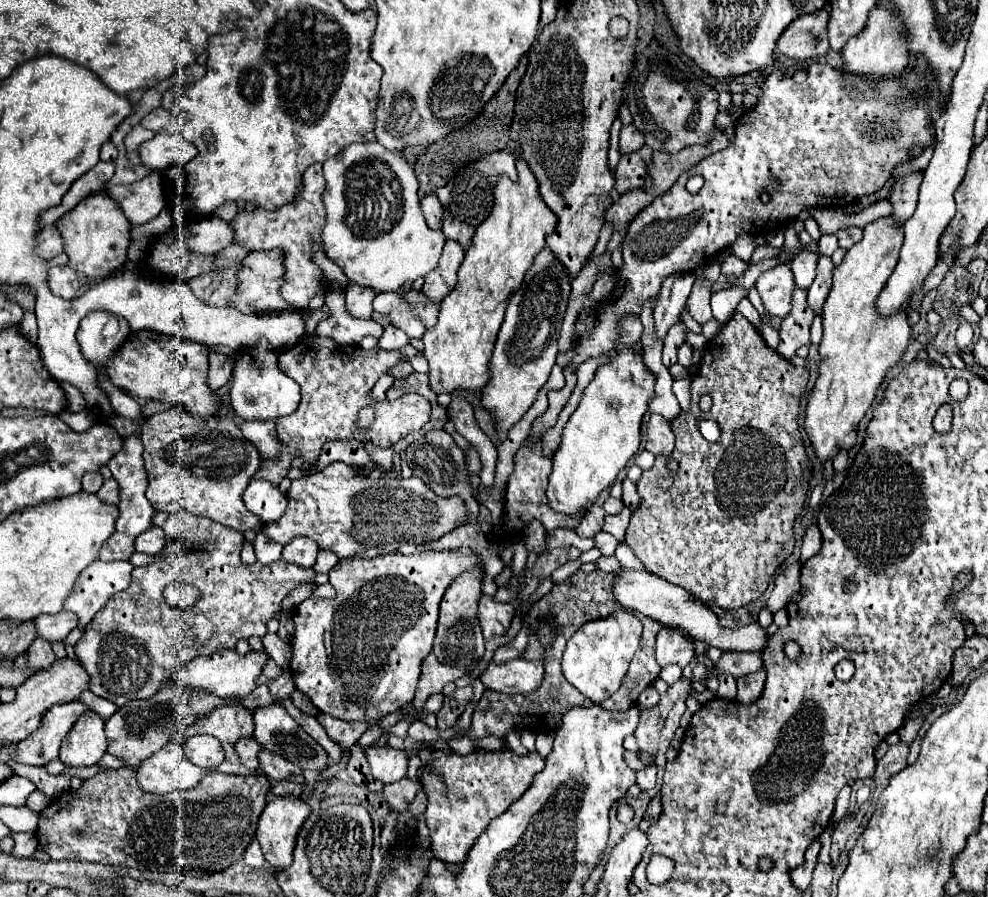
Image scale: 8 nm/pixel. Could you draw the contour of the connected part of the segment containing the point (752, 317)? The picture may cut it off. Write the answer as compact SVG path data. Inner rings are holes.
M743 299L741 303L739 303L739 313L743 315L743 317L747 317L755 327L757 327L757 331L761 333L761 317L759 317L759 313L755 311L755 307L751 305L751 301L749 299Z

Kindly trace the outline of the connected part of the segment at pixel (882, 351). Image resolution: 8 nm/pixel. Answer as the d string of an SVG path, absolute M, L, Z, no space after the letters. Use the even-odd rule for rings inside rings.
M881 217L863 229L863 239L855 243L843 263L833 271L833 287L823 305L823 339L819 345L819 379L809 395L805 429L821 463L833 459L839 449L851 449L857 441L857 425L871 407L875 391L887 369L905 353L911 325L905 311L883 317L875 301L891 277L903 245L903 227L895 217Z

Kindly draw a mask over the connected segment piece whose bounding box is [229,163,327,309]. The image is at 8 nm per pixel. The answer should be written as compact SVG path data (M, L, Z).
M313 163L303 173L303 191L311 191L311 197L299 195L293 203L287 203L283 207L277 207L273 211L267 209L255 209L245 211L245 203L239 205L239 213L229 225L235 231L235 243L249 249L249 251L261 251L261 249L281 249L283 251L283 265L285 265L285 283L281 287L281 297L295 309L307 309L309 301L325 291L325 277L319 265L313 261L313 245L323 247L321 231L325 227L325 207L323 207L323 191L325 191L325 179L323 179L323 165Z

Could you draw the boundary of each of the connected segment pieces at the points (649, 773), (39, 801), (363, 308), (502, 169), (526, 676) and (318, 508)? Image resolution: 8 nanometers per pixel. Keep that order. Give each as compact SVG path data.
M647 765L645 769L637 771L637 785L643 791L649 791L655 787L655 775L657 775L657 767L655 765Z
M35 790L30 796L27 798L26 806L28 806L31 810L40 813L44 809L46 809L51 803L51 800L46 797L39 790Z
M349 285L349 289L347 289L347 309L355 317L371 319L371 313L373 313L371 303L373 303L375 295L377 293L373 289L359 287L359 285Z
M507 149L489 153L489 155L481 157L475 163L469 163L445 187L441 187L435 193L439 197L439 201L441 201L441 205L443 205L443 211L445 211L443 213L443 233L445 233L447 239L459 241L465 249L469 247L469 241L471 241L475 229L489 215L489 211L493 207L493 187L495 187L495 181L499 179L501 173L509 175L511 179L517 179L515 157Z
M489 661L487 669L481 673L479 679L487 689L499 693L529 693L541 685L543 661Z
M331 463L315 475L291 481L289 505L277 523L263 527L269 539L287 545L293 537L311 537L321 549L331 549L339 559L395 553L403 543L423 545L441 539L445 533L467 521L469 509L461 497L439 497L421 479L359 477L357 469L345 463Z

